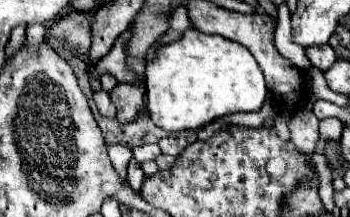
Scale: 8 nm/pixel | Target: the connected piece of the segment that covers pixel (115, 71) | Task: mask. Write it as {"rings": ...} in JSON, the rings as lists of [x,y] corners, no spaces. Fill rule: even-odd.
{"rings":[[[130,29],[122,37],[116,39],[116,45],[110,49],[110,53],[104,57],[104,61],[100,61],[91,71],[90,76],[100,78],[104,71],[108,71],[118,79],[118,83],[132,83],[132,71],[126,69],[126,65],[124,65],[124,49],[129,39]]]}

